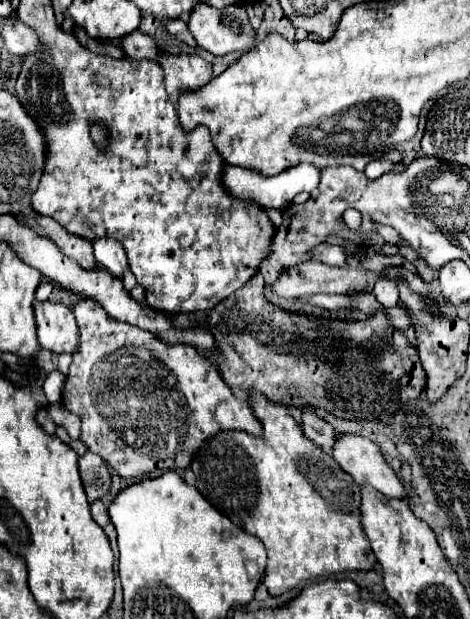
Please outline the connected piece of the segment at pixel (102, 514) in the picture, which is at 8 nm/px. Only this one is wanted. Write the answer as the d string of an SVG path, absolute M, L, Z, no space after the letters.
M93 501L91 503L91 515L95 519L95 523L99 523L101 527L105 527L107 523L111 523L109 519L109 511L107 511L107 505L103 501Z

